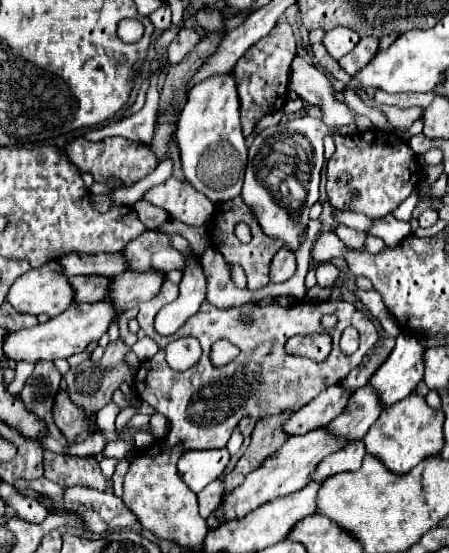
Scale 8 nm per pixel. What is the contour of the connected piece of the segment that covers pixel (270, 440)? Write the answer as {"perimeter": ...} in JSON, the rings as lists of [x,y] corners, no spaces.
{"perimeter":[[[289,414],[269,416],[269,418],[261,418],[257,422],[249,448],[239,458],[233,472],[225,474],[225,494],[229,494],[235,486],[239,486],[245,480],[245,476],[261,464],[261,458],[265,458],[265,454],[273,454],[273,450],[277,450],[277,446],[281,446],[281,442],[285,442],[285,438],[289,438],[281,430],[281,422],[285,418],[289,418]]]}

